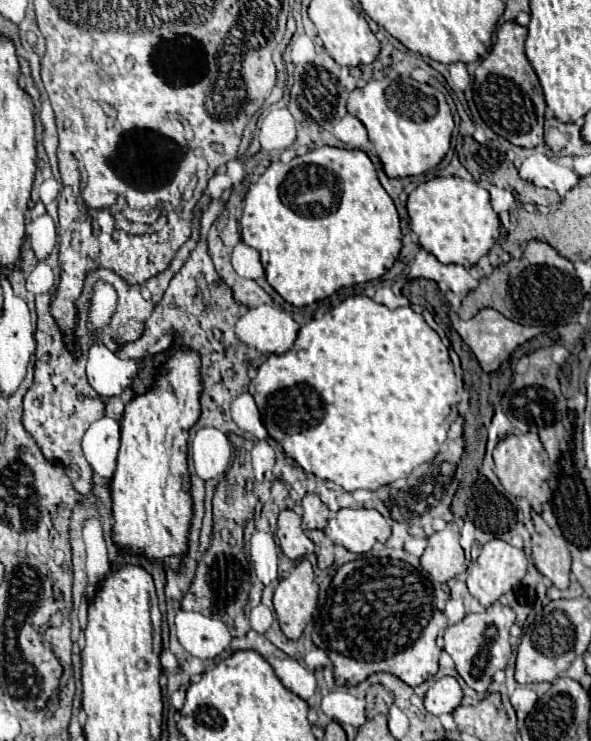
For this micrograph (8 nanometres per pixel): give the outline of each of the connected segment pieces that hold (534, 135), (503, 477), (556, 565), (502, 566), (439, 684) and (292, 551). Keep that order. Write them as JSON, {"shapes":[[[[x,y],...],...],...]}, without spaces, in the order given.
{"shapes":[[[[505,22],[493,44],[491,54],[475,70],[473,100],[481,118],[491,126],[491,130],[515,146],[535,148],[543,142],[543,112],[545,98],[539,78],[529,64],[523,44],[527,38],[527,28],[517,22]]],[[[527,432],[521,436],[505,436],[495,446],[493,460],[495,460],[493,470],[499,478],[499,482],[503,484],[503,488],[515,496],[527,498],[529,504],[533,506],[533,510],[537,514],[541,514],[541,506],[547,502],[547,498],[551,498],[551,490],[547,484],[549,476],[551,476],[551,466],[549,466],[549,458],[547,458],[547,452],[545,452],[539,436],[533,432]]],[[[533,516],[535,534],[533,534],[533,564],[545,574],[553,586],[565,590],[569,586],[571,574],[571,556],[563,538],[555,538],[553,530],[545,524],[541,516]]],[[[491,540],[481,548],[479,558],[472,561],[467,570],[467,588],[469,592],[485,606],[489,608],[493,602],[499,600],[499,596],[503,596],[505,592],[509,592],[515,584],[521,582],[521,578],[527,572],[527,556],[523,550],[513,548],[511,544],[503,542],[503,540]]],[[[445,676],[445,678],[437,680],[427,690],[427,694],[425,694],[425,708],[431,714],[441,716],[441,714],[453,712],[461,704],[461,698],[463,698],[463,692],[461,692],[459,682],[453,676]]],[[[283,510],[277,520],[277,538],[279,538],[279,548],[285,556],[291,560],[303,558],[313,552],[313,542],[305,536],[301,528],[301,516],[293,510]]]]}

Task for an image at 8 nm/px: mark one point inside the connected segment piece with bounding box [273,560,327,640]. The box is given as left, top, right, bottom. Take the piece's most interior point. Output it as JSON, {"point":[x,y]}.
{"point":[296,598]}

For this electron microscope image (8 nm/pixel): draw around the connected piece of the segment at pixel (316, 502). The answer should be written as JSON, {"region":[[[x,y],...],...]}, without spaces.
{"region":[[[305,494],[305,498],[301,500],[301,508],[303,508],[303,522],[309,530],[313,528],[325,528],[327,520],[331,516],[329,508],[319,500],[317,494]]]}

